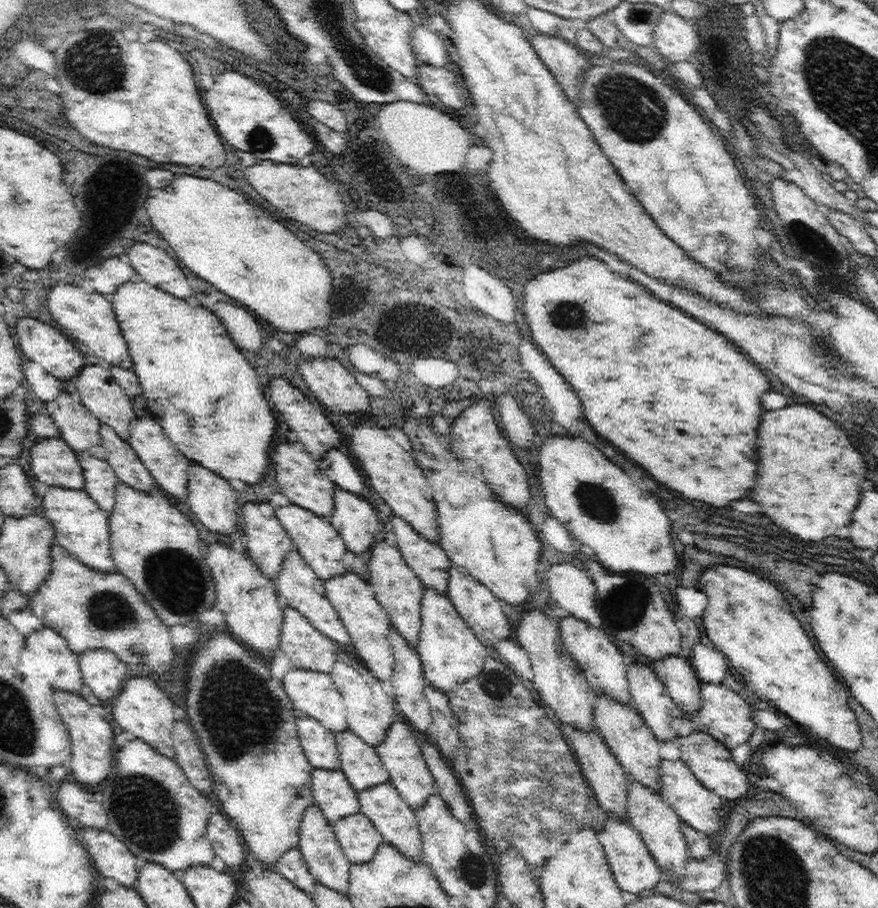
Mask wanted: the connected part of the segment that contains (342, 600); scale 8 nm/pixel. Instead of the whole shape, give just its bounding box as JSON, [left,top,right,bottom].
[324,570,395,685]

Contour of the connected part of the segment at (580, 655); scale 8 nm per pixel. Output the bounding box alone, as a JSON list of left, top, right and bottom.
[558,615,631,706]

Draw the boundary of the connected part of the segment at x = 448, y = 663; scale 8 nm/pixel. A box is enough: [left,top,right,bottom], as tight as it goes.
[416,588,487,695]

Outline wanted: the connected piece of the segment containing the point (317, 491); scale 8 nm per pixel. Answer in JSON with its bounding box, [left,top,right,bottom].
[270,442,336,519]

